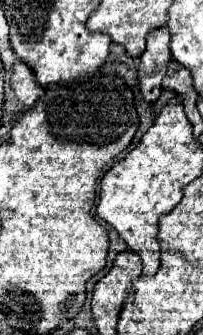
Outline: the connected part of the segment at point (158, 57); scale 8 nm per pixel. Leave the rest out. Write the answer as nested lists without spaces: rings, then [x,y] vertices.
[[[166,26],[156,28],[146,38],[146,50],[140,56],[140,68],[138,68],[140,88],[146,102],[158,100],[162,92],[162,78],[166,74],[166,66],[170,60],[172,60],[170,32]]]

